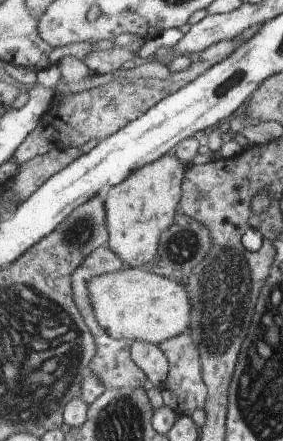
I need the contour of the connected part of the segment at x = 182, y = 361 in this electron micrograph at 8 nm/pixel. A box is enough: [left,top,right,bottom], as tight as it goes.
[158,331,208,416]

